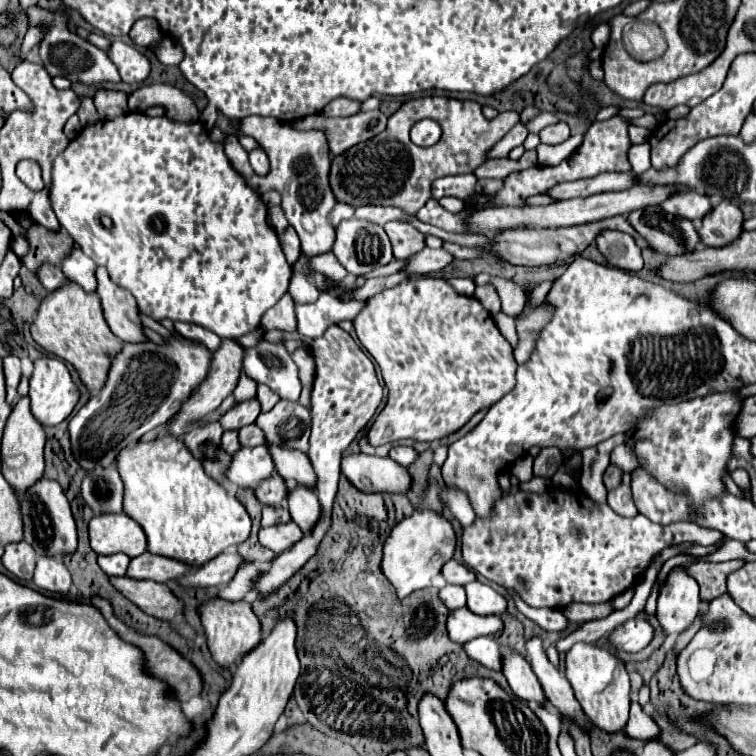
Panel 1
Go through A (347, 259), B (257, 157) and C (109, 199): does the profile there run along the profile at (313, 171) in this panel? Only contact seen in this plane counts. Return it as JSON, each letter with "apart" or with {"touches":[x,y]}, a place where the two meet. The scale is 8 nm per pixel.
{"A":{"touches":[334,239]},"B":{"touches":[269,163]},"C":{"touches":[248,184]}}

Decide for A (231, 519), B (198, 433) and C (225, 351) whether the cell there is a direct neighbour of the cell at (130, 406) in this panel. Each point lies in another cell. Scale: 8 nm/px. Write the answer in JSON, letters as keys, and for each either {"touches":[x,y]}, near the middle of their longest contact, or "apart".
{"A":{"touches":[123,449]},"B":"apart","C":{"touches":[194,390]}}

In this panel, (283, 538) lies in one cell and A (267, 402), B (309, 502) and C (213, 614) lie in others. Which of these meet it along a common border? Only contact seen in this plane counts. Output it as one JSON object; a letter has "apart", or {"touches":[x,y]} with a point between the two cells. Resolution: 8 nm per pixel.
{"A":"apart","B":{"touches":[298,526]},"C":"apart"}

